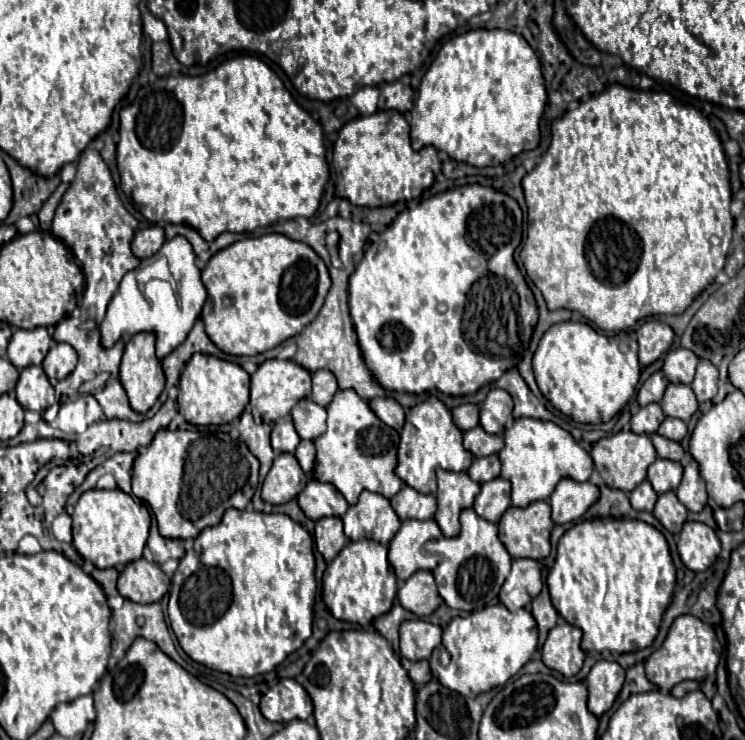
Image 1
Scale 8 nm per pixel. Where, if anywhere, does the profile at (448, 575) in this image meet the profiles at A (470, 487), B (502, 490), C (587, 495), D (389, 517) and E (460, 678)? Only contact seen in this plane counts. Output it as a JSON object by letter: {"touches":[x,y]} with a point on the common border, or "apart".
{"A":{"touches":[459,523]},"B":{"touches":[482,517]},"C":"apart","D":"apart","E":{"touches":[484,607]}}

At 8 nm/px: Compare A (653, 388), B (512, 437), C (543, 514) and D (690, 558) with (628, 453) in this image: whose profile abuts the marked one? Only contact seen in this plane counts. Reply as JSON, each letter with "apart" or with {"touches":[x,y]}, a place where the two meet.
{"A":"apart","B":{"touches":[592,462]},"C":"apart","D":"apart"}

